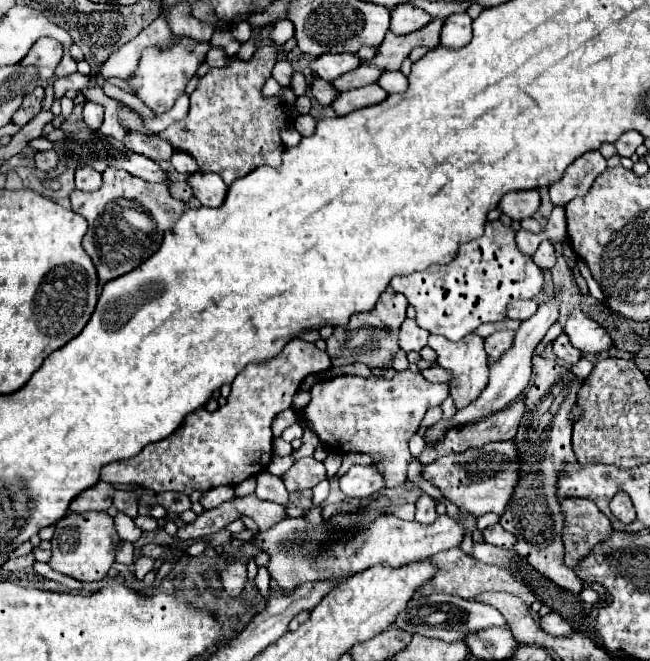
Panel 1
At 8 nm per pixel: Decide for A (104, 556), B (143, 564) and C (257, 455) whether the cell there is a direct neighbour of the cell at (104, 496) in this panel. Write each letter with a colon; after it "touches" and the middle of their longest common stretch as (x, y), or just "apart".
A: touches (86, 511)
B: apart
C: touches (106, 482)

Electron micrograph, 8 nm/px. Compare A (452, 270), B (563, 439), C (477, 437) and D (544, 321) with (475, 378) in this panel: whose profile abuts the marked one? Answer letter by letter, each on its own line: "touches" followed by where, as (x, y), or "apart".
A: touches (450, 339)
B: apart
C: apart
D: touches (480, 391)

